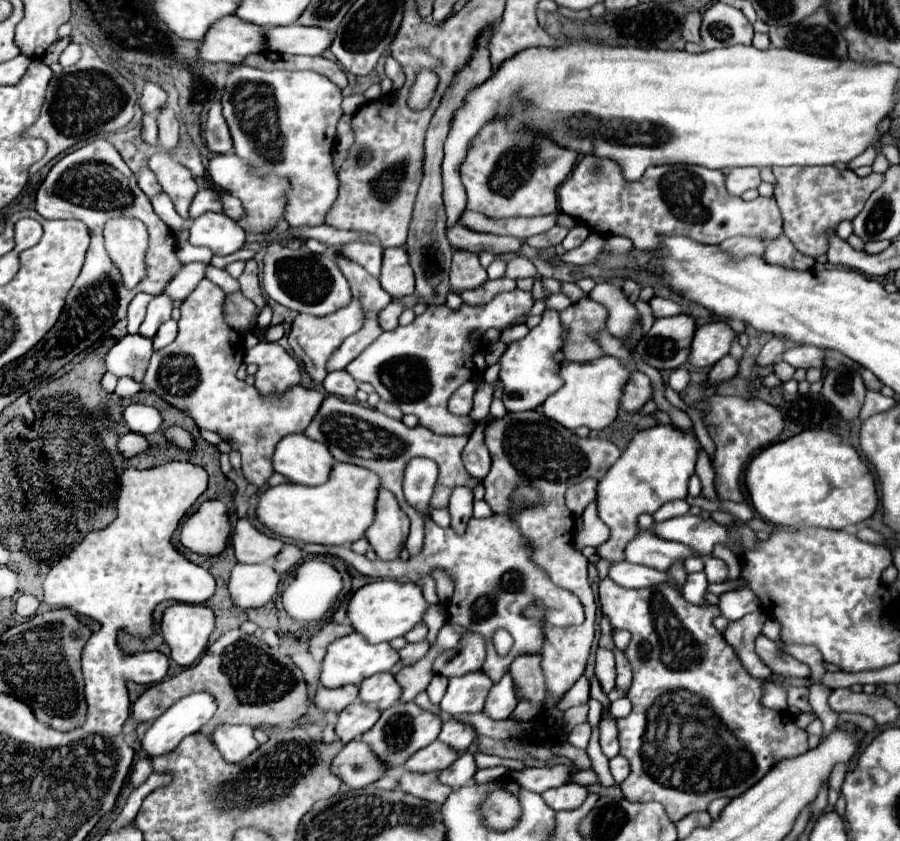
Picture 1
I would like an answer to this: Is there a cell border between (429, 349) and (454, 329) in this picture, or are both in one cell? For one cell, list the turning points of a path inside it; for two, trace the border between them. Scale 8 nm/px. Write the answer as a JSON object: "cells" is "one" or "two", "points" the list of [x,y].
{"cells":"one","points":[[453,329]]}

